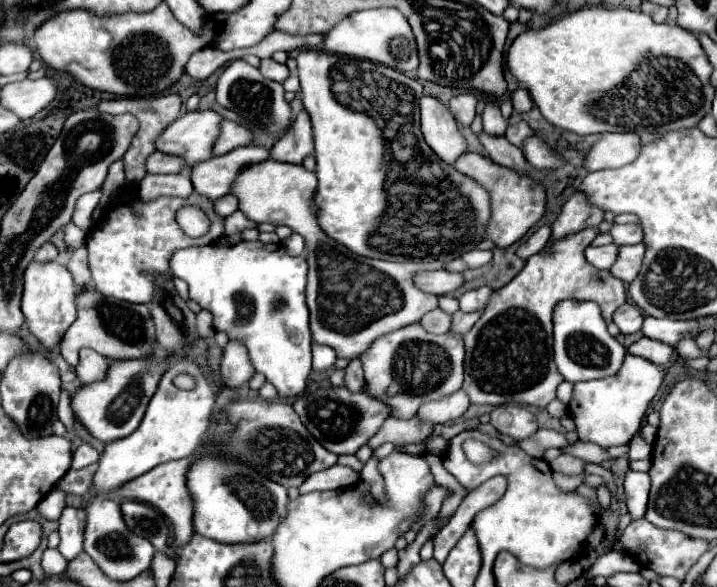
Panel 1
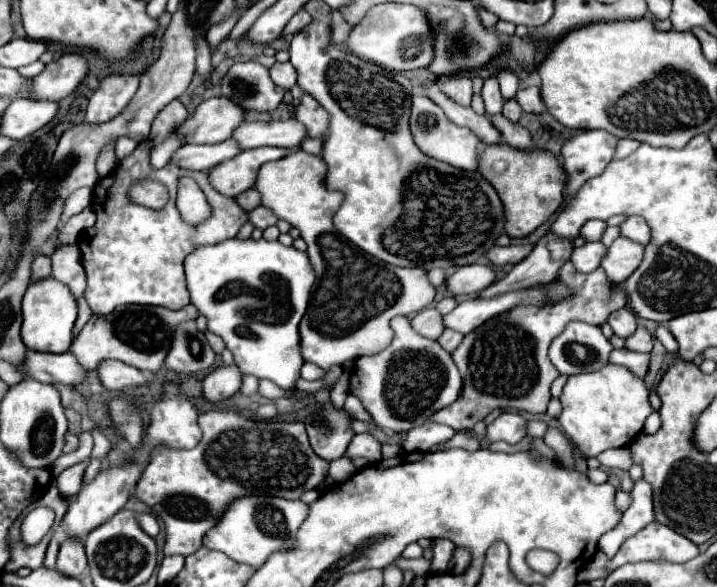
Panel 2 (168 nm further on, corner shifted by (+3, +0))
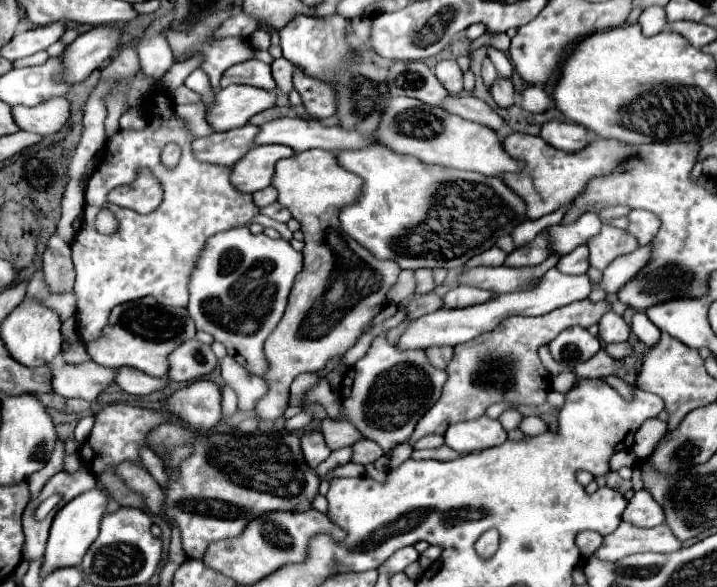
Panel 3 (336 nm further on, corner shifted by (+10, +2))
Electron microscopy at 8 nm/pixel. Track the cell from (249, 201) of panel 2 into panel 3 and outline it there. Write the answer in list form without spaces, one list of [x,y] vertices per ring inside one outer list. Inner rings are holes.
[[[266,187],[266,189],[254,193],[254,203],[256,203],[258,207],[266,207],[266,205],[274,203],[276,197],[278,197],[278,191],[276,191],[274,187]]]

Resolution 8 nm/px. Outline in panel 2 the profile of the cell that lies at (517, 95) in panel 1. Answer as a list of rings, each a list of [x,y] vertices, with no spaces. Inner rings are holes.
[[[527,87],[527,89],[519,89],[515,95],[517,103],[521,105],[521,109],[525,113],[541,113],[545,111],[545,105],[541,103],[541,93],[539,87]]]

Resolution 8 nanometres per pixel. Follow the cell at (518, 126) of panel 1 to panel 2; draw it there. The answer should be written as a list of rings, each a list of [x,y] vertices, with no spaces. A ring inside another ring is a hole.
[[[509,99],[509,101],[505,101],[505,105],[503,105],[503,117],[507,117],[509,121],[513,121],[513,123],[519,123],[519,119],[521,119],[521,107],[517,105],[517,101],[515,99]]]

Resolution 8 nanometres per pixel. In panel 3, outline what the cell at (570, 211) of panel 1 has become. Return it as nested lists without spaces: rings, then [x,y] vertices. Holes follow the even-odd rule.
[[[458,285],[456,289],[448,291],[444,295],[444,309],[460,309],[460,307],[470,307],[470,305],[478,305],[484,303],[492,297],[490,291],[480,291],[478,287],[472,285]]]

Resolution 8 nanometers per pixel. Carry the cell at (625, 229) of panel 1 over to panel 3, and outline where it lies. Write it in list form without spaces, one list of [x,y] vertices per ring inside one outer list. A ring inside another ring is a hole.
[[[642,209],[630,211],[628,217],[630,217],[628,231],[638,239],[640,245],[648,245],[660,229],[660,219],[654,213],[642,211]]]

